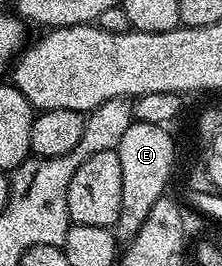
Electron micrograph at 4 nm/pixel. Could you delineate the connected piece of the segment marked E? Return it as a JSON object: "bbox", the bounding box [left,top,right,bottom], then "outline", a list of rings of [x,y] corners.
{"bbox":[112,121,176,242],"outline":[[[135,121],[128,127],[128,131],[124,131],[124,139],[120,139],[116,150],[120,159],[120,179],[122,180],[120,183],[120,211],[116,223],[112,227],[119,242],[130,242],[136,235],[136,231],[140,231],[140,227],[144,227],[144,219],[148,219],[148,211],[152,211],[152,203],[159,201],[167,192],[166,184],[171,184],[172,174],[175,172],[176,149],[174,149],[173,139],[170,138],[170,131],[169,128],[160,125]]]}

